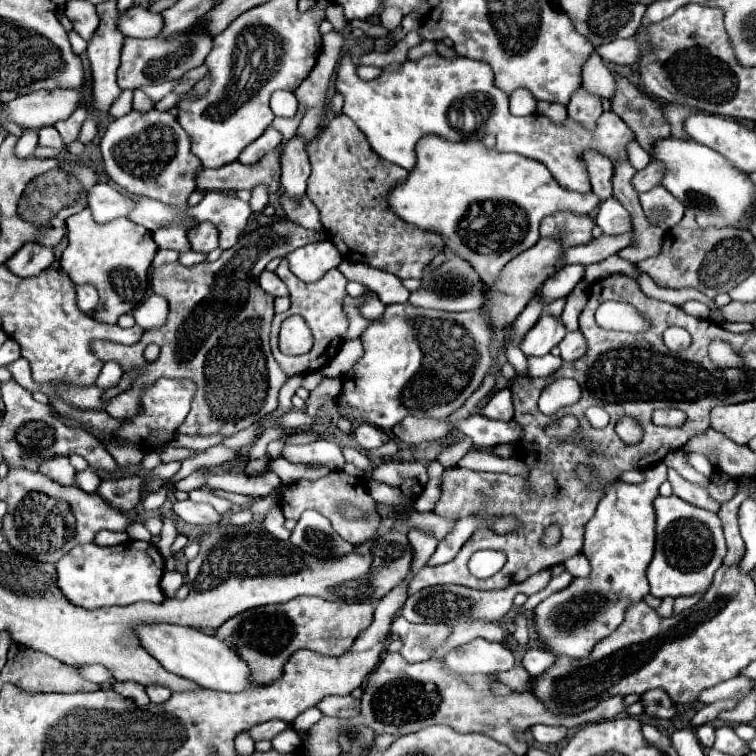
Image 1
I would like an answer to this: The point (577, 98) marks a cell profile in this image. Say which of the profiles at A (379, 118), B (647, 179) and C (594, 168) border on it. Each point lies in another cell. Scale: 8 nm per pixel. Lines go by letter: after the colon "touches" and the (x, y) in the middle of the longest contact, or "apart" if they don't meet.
A: touches (580, 123)
B: apart
C: apart

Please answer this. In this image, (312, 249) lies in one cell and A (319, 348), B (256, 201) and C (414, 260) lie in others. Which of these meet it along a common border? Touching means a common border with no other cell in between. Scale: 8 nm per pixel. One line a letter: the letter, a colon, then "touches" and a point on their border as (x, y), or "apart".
A: touches (302, 279)
B: apart
C: touches (335, 247)

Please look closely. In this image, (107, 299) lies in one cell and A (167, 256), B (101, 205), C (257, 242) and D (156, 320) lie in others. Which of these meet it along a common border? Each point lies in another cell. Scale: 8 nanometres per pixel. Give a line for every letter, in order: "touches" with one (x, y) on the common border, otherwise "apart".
A: touches (153, 258)
B: touches (102, 222)
C: touches (149, 279)
D: touches (141, 302)

